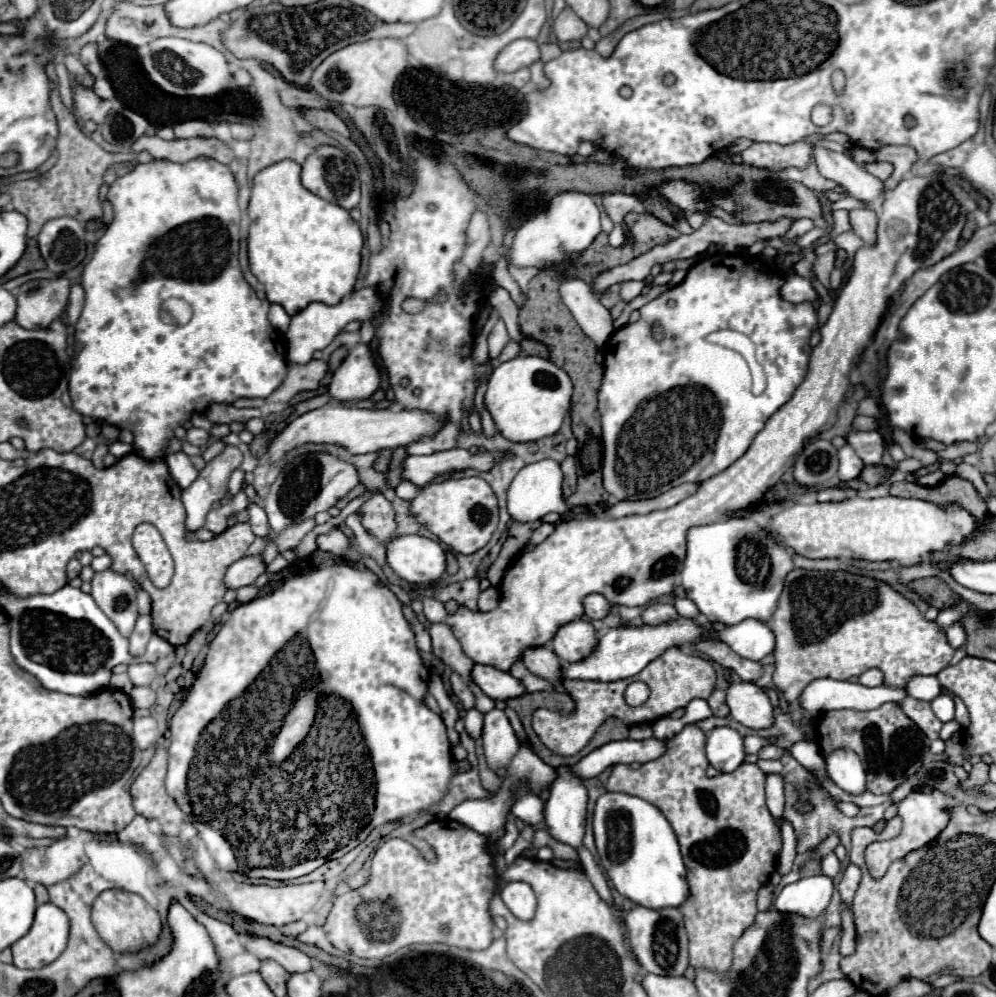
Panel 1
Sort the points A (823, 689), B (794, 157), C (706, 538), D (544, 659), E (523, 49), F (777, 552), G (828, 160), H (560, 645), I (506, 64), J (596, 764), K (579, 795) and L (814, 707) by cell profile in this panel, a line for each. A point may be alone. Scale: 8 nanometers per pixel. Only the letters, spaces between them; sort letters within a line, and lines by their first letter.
A L
B
C F
D
E I
G
H
J
K

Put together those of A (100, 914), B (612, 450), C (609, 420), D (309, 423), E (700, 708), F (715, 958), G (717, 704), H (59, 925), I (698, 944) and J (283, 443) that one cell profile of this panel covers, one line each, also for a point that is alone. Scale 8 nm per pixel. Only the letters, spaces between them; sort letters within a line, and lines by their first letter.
A
B C
D J
E
F I
G
H

